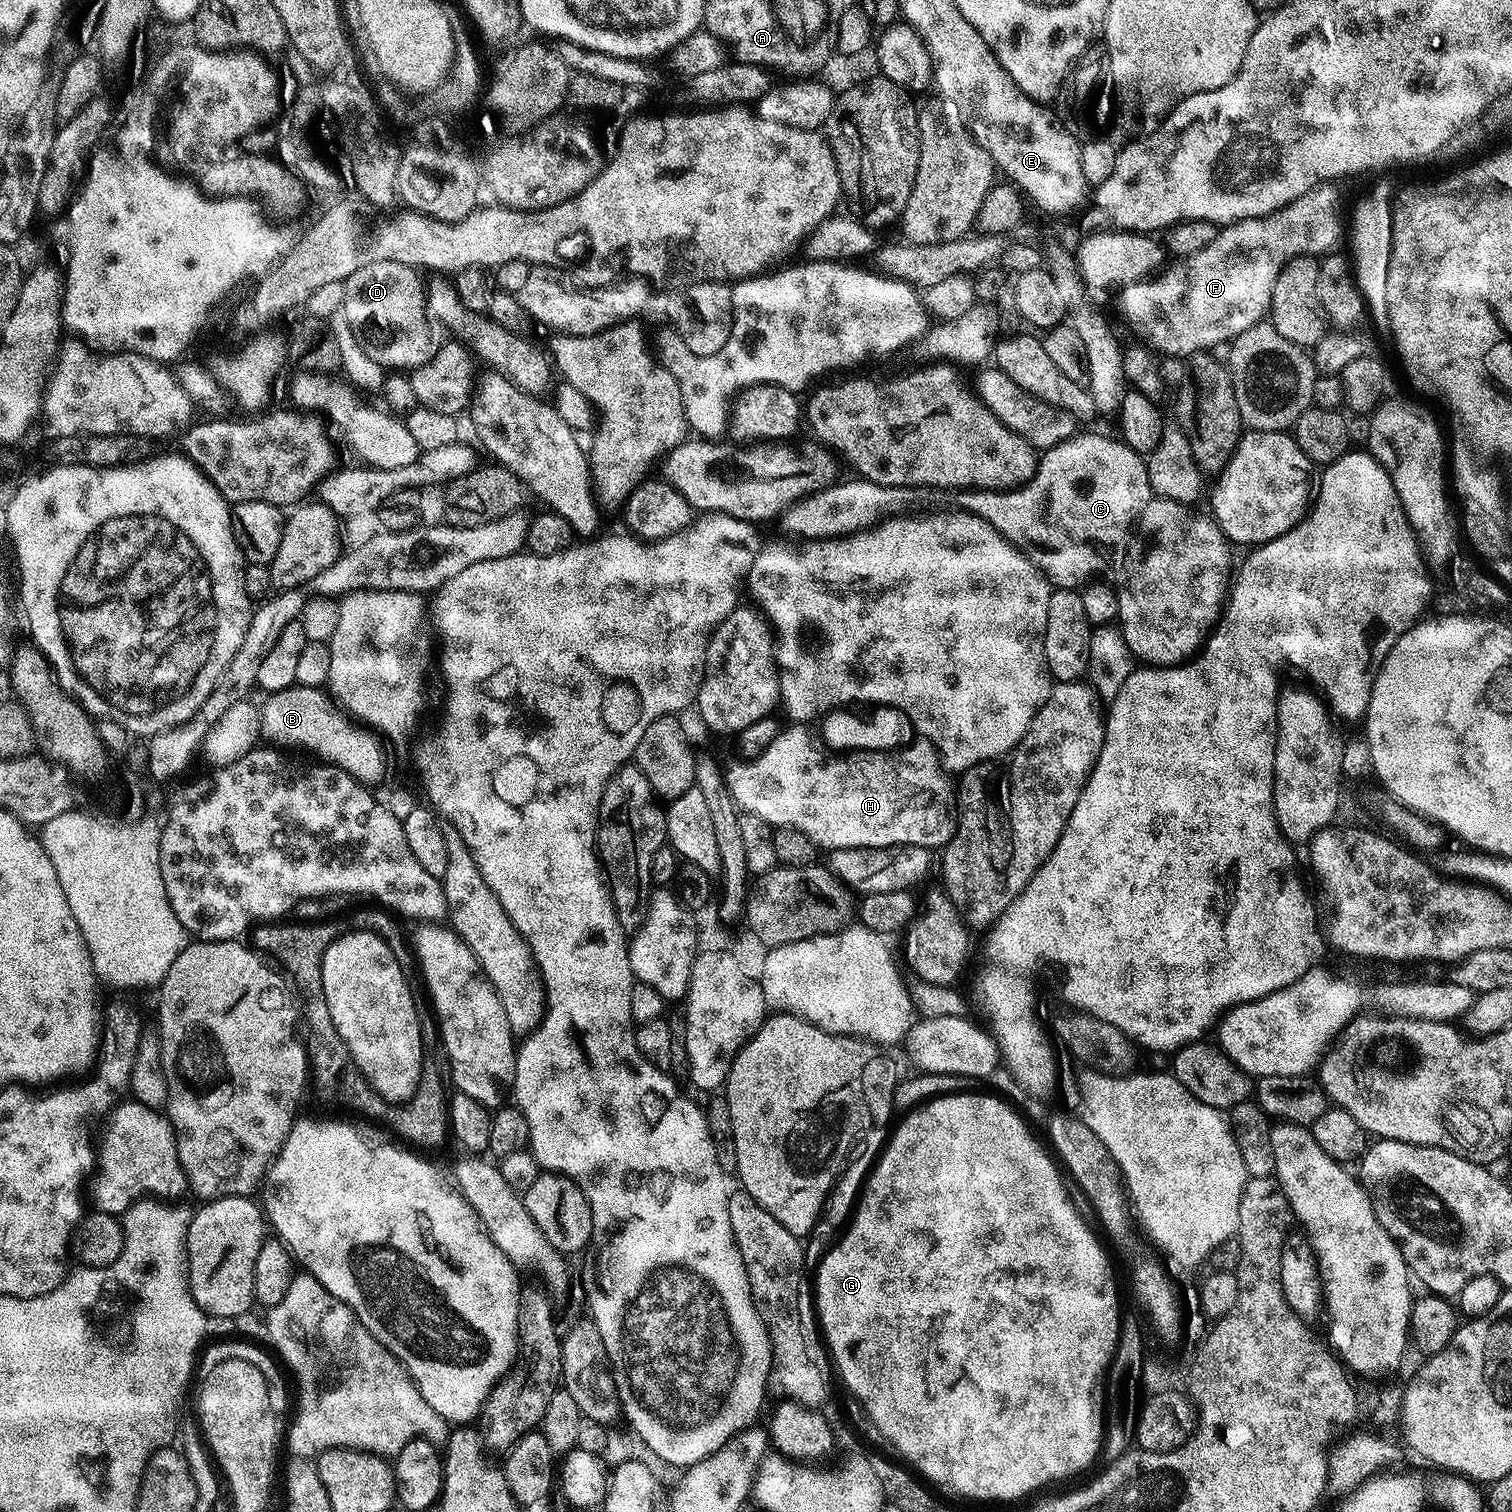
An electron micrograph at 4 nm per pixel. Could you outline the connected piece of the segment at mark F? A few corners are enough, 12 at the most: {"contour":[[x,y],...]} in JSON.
{"contour":[[1322,183],[1221,227],[1194,254],[1180,332],[1196,351],[1269,315],[1281,270],[1340,240]]}

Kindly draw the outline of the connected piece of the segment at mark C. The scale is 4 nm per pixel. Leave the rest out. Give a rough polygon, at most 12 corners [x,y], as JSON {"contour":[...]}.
{"contour":[[1123,440],[966,488],[1056,588],[1116,590],[1137,661],[1185,663],[1234,575],[1211,515]]}

